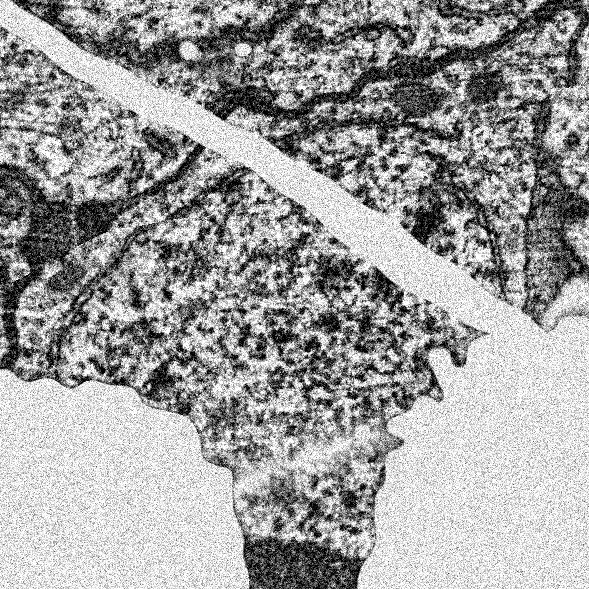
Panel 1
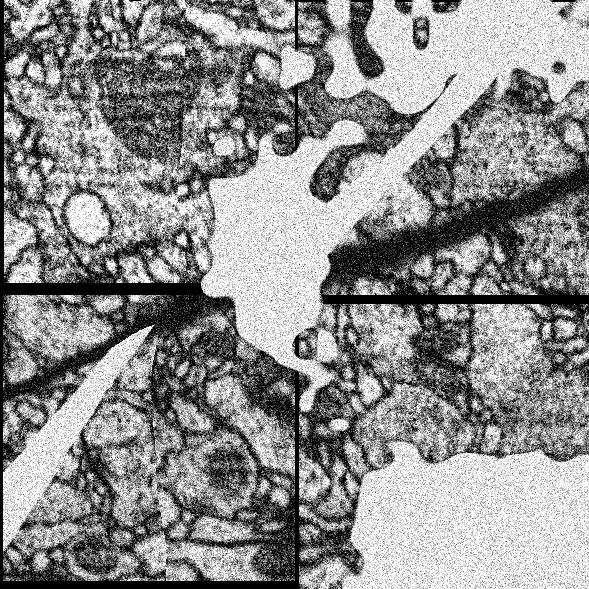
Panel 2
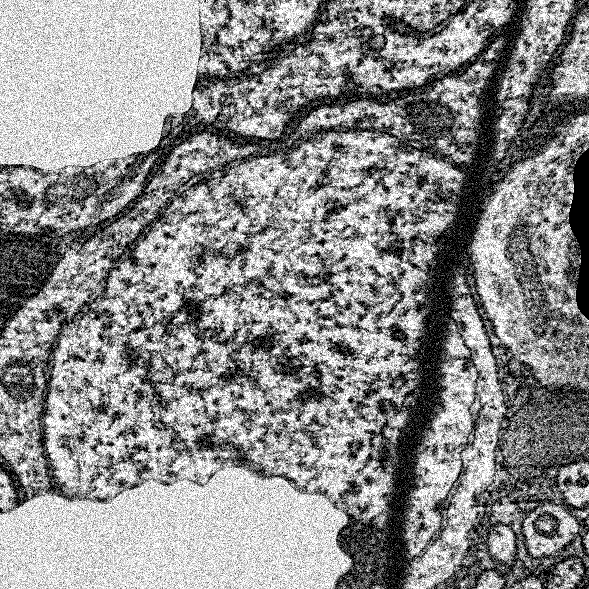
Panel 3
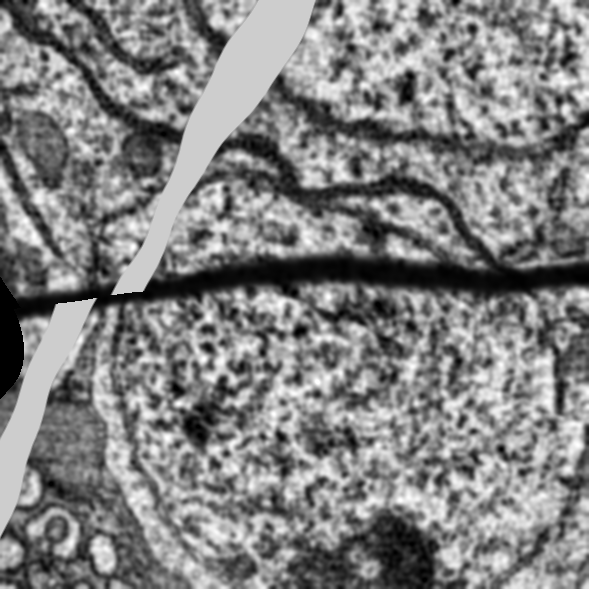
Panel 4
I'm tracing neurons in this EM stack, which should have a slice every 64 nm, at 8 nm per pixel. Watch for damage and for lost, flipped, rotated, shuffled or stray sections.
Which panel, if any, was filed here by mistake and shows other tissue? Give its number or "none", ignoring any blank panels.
2

